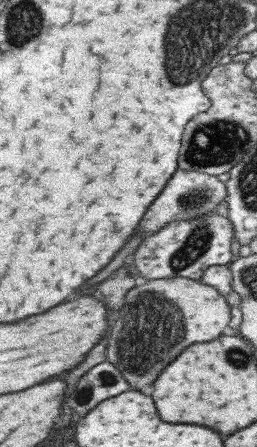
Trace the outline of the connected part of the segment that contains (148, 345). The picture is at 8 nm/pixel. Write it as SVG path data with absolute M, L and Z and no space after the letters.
M184 277L152 279L143 285L134 286L125 295L125 304L113 319L115 324L106 344L106 361L116 366L129 385L139 389L143 385L151 385L155 377L163 371L161 367L169 365L191 343L213 341L215 337L223 335L230 321L230 305L217 289L201 281Z

